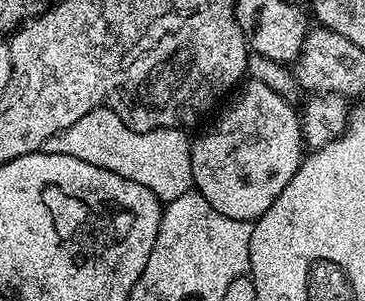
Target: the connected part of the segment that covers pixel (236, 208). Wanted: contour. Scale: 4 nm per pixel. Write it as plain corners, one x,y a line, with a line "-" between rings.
249,80
236,96
237,101
210,126
209,133
195,140
192,145
191,170
196,191
207,198
217,210
227,214
229,218
253,222
270,208
275,198
279,198
283,186
291,182
301,165
302,117
298,109
297,112
293,109
294,105
290,101
259,80

